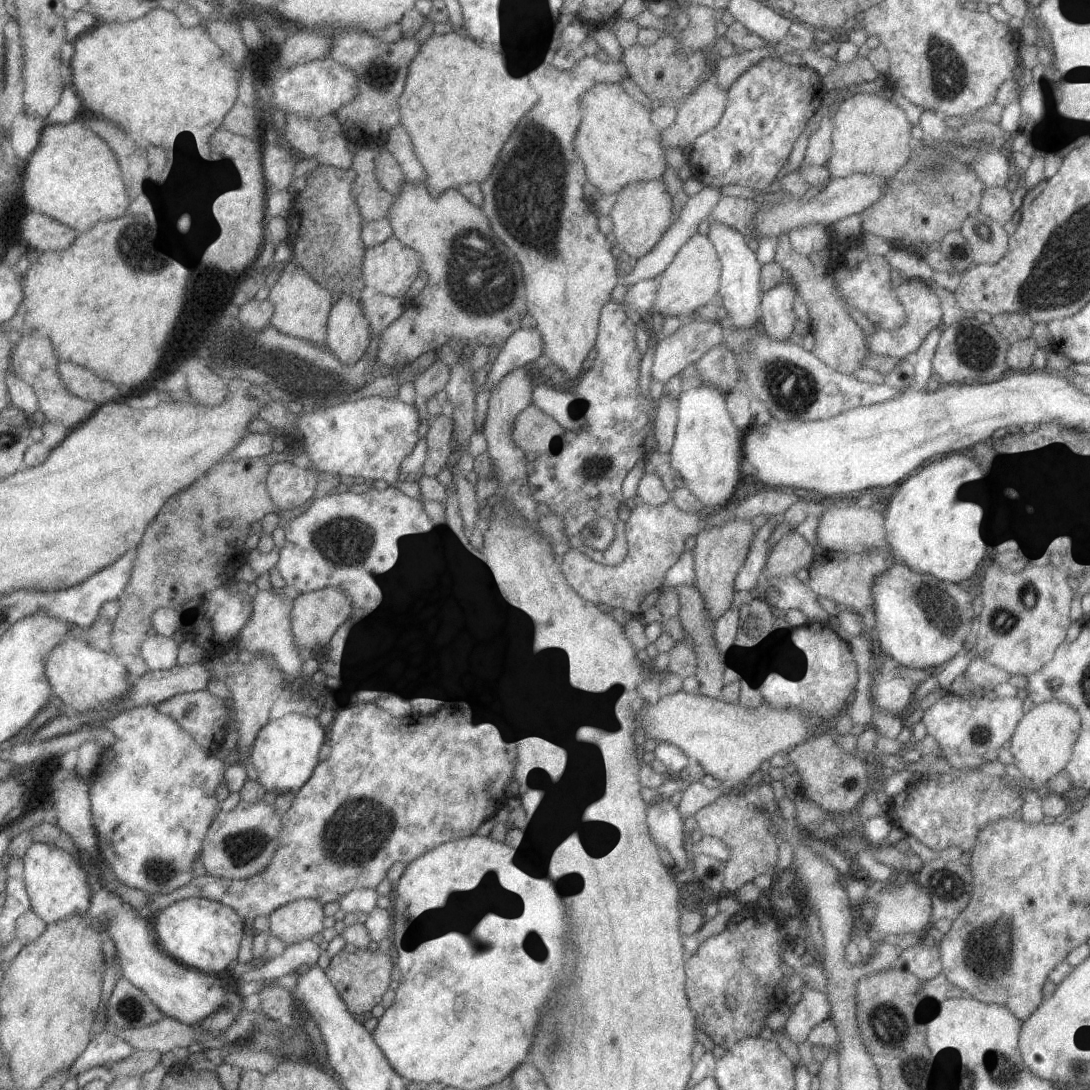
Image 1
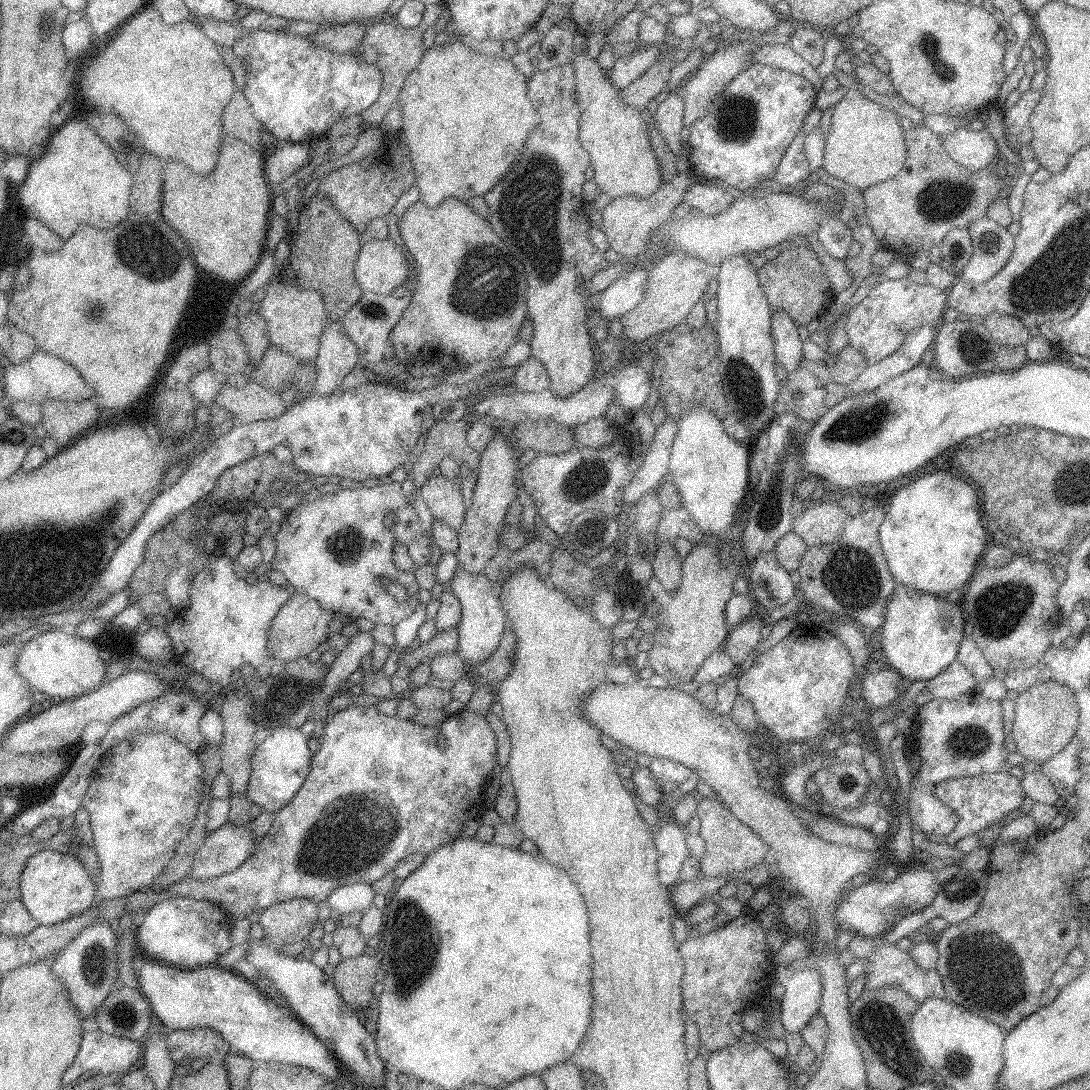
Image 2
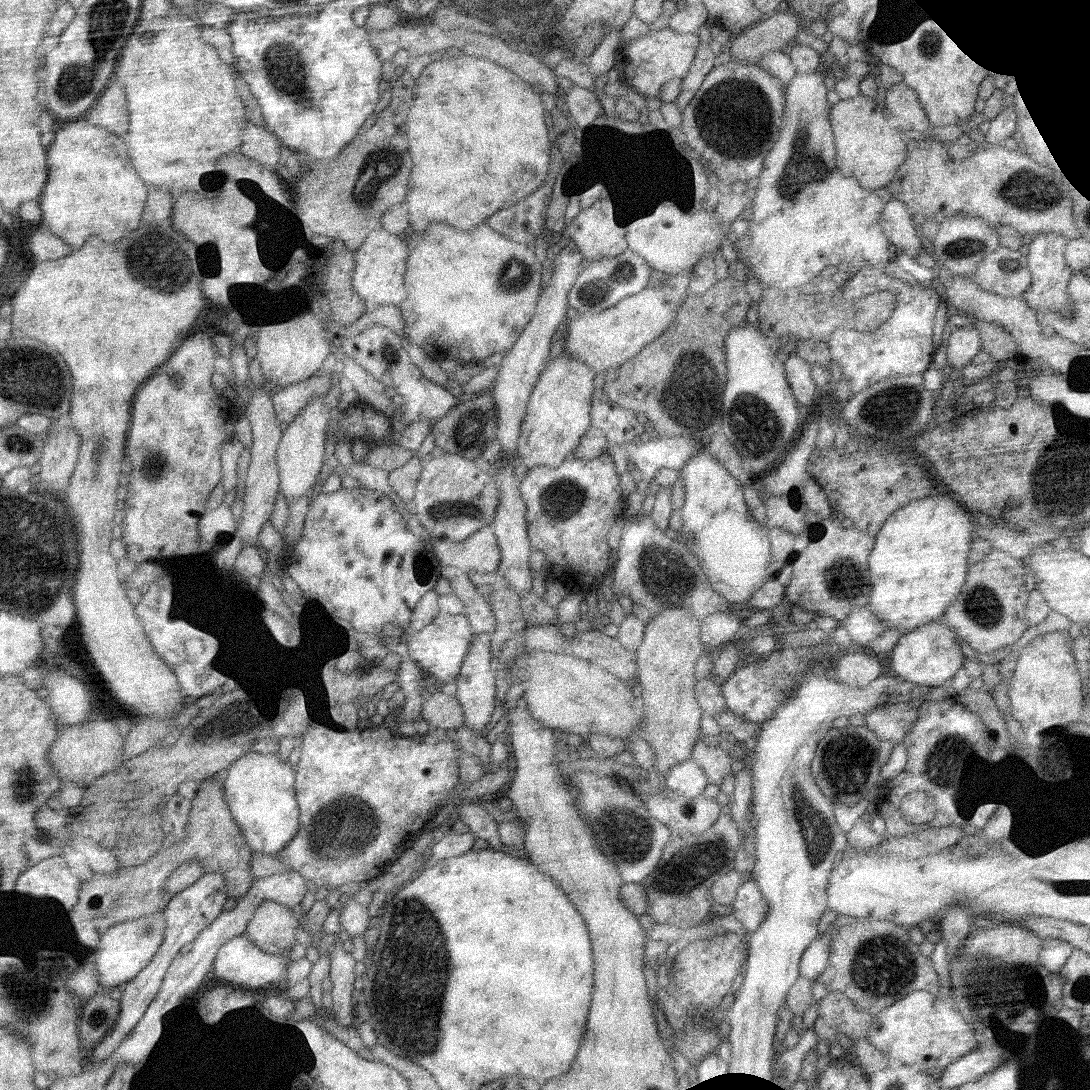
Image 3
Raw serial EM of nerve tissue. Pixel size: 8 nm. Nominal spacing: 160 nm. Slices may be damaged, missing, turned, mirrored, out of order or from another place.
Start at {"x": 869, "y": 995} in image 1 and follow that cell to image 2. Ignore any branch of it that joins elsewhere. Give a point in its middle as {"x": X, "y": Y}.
{"x": 880, "y": 1019}

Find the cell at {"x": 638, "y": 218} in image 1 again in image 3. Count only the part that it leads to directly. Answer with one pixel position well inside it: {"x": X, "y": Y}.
{"x": 600, "y": 232}

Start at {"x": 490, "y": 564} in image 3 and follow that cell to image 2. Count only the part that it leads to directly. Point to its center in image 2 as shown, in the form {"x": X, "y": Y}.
{"x": 478, "y": 541}

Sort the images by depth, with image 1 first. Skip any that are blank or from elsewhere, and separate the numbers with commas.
1, 2, 3

